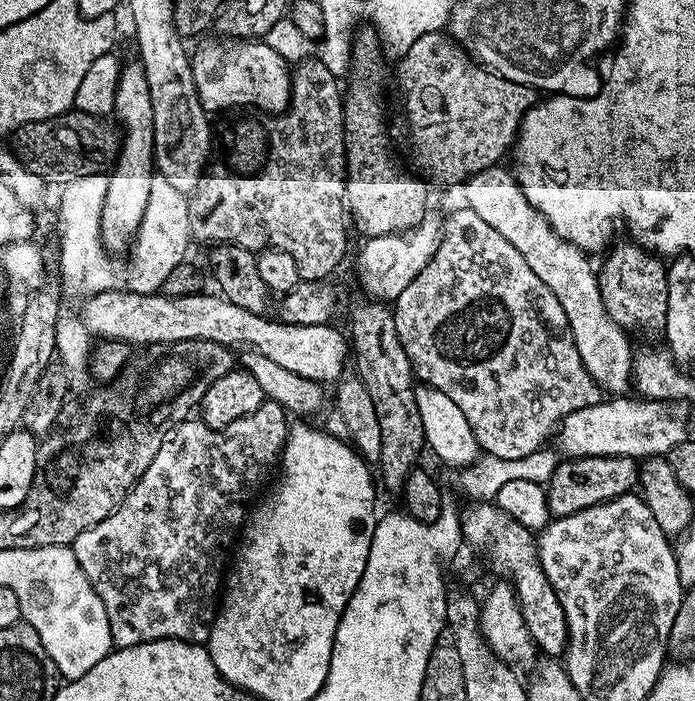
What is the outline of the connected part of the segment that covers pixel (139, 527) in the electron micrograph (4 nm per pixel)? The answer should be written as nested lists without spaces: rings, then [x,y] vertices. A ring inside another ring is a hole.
[[[267,398],[254,414],[246,414],[246,418],[238,418],[238,422],[230,422],[230,426],[222,429],[211,428],[200,418],[183,420],[169,432],[146,474],[142,474],[116,511],[93,528],[82,530],[82,534],[72,541],[72,552],[102,598],[102,606],[106,606],[106,618],[110,618],[110,634],[116,648],[155,640],[188,640],[192,644],[207,641],[211,622],[216,616],[230,549],[250,511],[256,491],[267,482],[271,472],[273,475],[281,459],[289,427],[290,416],[286,409]]]

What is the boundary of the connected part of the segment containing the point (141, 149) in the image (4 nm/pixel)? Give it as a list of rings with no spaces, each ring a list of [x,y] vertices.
[[[139,62],[125,63],[120,69],[114,116],[122,129],[120,154],[108,176],[108,189],[101,206],[101,238],[110,253],[120,254],[124,247],[129,247],[139,230],[154,175],[154,106],[150,102],[150,86],[146,84],[144,67]]]

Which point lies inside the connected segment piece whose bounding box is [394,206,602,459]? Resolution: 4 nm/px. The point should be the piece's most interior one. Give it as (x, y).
(478, 325)

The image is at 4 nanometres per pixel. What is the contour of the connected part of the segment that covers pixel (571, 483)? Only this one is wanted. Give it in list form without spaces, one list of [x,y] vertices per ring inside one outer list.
[[[577,456],[565,459],[546,483],[549,517],[578,514],[578,510],[627,496],[637,484],[638,464],[631,456]]]

